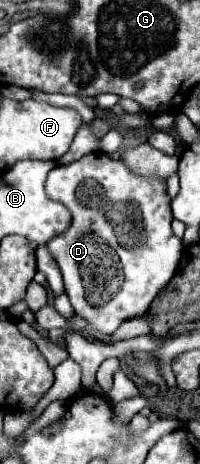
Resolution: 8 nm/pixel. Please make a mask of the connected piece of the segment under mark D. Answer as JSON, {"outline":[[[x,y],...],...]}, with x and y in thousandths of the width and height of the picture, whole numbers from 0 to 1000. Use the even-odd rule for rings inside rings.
{"outline":[[[460,328],[360,353],[280,358],[240,375],[230,422],[250,431],[310,435],[360,457],[350,496],[250,517],[240,539],[300,573],[330,634],[390,681],[410,681],[480,716],[560,720],[620,690],[720,677],[780,634],[870,595],[920,539],[910,517],[870,509],[850,487],[870,470],[850,453],[860,431],[830,418],[830,388],[790,388],[790,379],[690,379],[600,341],[560,341],[520,328]],[[590,440],[620,440],[630,487],[600,487],[610,474],[590,474]]]}

